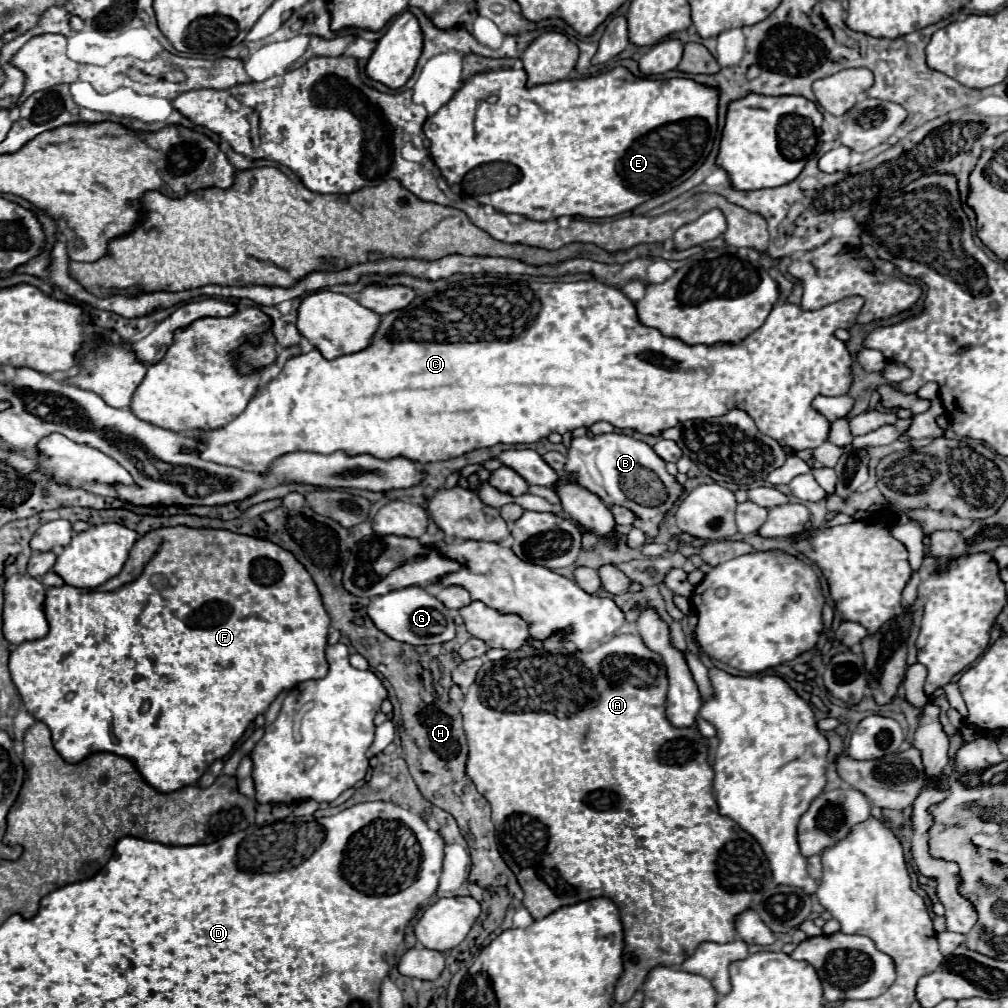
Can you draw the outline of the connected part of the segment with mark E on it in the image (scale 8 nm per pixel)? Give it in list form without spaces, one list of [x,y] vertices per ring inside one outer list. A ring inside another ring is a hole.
[[[615,68],[611,72],[593,76],[593,78],[581,78],[581,80],[561,80],[555,84],[541,84],[527,88],[525,86],[525,72],[523,70],[495,70],[495,72],[485,72],[485,74],[475,74],[469,78],[457,92],[455,96],[439,108],[437,114],[429,116],[425,126],[423,126],[425,138],[429,140],[429,154],[433,164],[437,166],[441,178],[449,184],[449,188],[459,194],[459,196],[473,196],[479,200],[479,204],[491,204],[495,210],[503,214],[521,214],[529,220],[535,222],[545,222],[545,220],[557,220],[559,216],[581,216],[581,218],[609,218],[617,216],[621,212],[633,210],[635,206],[647,202],[649,198],[671,190],[673,186],[685,182],[703,162],[709,150],[713,148],[715,136],[717,136],[717,90],[701,86],[689,78],[673,78],[673,80],[647,80],[647,78],[635,78],[631,72],[625,68]],[[523,104],[535,106],[529,108],[529,112],[521,112]],[[509,108],[517,108],[517,114],[511,116]],[[495,162],[507,164],[507,166],[517,166],[521,170],[521,178],[517,182],[501,182],[501,166],[491,166]]]

